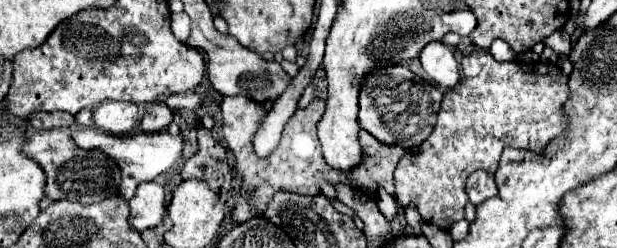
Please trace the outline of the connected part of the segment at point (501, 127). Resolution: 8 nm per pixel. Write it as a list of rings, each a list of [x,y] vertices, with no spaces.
[[[475,50],[461,62],[463,80],[451,92],[445,92],[441,110],[437,114],[437,124],[431,136],[419,146],[417,156],[403,156],[395,170],[397,184],[397,202],[407,206],[417,206],[421,218],[441,230],[449,230],[455,222],[463,218],[465,204],[469,202],[465,192],[465,180],[475,170],[495,172],[501,152],[505,146],[527,148],[531,152],[541,152],[549,140],[561,136],[565,132],[565,114],[563,104],[569,98],[567,76],[559,66],[537,62],[523,64],[519,60],[513,62],[497,62],[489,52]]]

